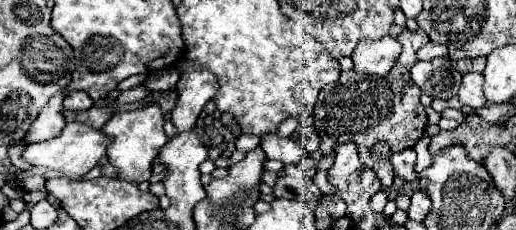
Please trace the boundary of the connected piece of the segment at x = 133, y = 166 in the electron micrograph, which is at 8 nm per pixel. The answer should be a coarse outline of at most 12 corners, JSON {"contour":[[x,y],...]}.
{"contour":[[156,104],[102,126],[118,178],[140,184],[168,140]]}

